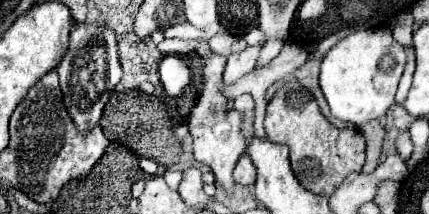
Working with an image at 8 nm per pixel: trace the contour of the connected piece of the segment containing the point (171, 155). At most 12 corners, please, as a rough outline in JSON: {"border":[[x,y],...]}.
{"border":[[140,90],[112,92],[108,140],[164,168],[180,160],[166,106]]}

